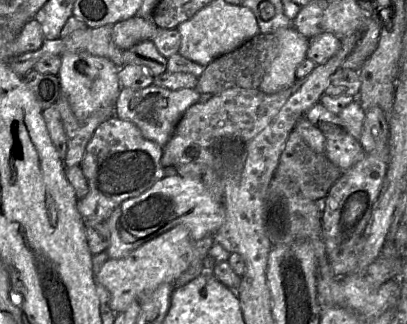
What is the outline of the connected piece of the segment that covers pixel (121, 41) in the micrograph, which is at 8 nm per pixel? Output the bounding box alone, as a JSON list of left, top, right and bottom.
[112,16,158,49]

